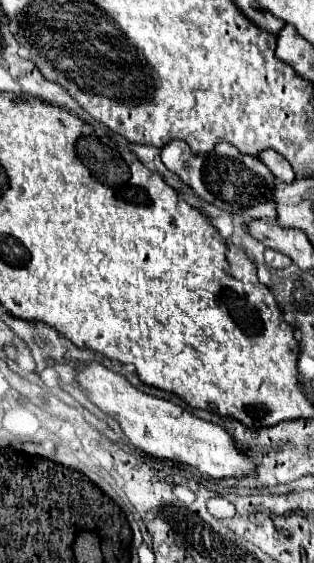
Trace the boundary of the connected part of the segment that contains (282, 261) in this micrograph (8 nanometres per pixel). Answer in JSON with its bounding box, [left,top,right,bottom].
[266,249,292,269]

